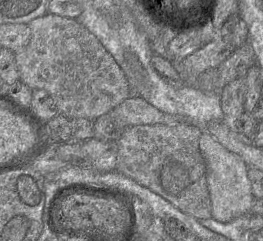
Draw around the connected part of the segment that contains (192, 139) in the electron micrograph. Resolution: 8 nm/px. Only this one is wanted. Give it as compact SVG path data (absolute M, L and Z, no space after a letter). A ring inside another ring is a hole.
M192 123L135 125L117 140L116 171L163 197L197 220L212 218L206 164L199 150L203 129Z

